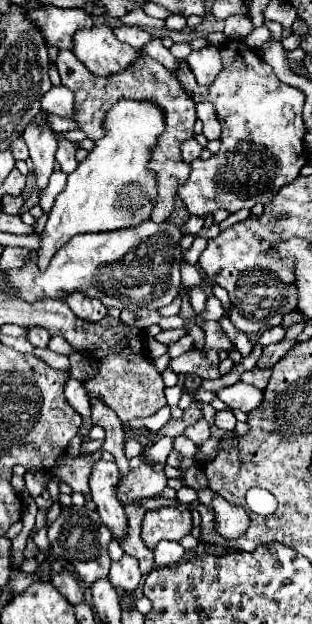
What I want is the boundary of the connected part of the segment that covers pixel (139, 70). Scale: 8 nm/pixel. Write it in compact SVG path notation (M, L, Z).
M60 51L58 59L56 59L56 67L58 67L58 73L60 73L62 85L72 89L74 95L76 95L78 115L74 117L74 121L78 121L80 129L86 131L88 137L94 139L94 141L98 141L98 139L102 139L102 135L106 135L106 129L104 129L106 113L120 99L134 99L134 101L154 103L164 111L166 127L164 127L164 133L158 137L158 143L152 149L150 161L148 161L146 167L156 177L156 199L154 199L152 219L156 223L162 223L164 219L168 219L170 211L174 209L176 189L178 189L178 185L182 185L186 181L186 177L190 173L190 167L186 167L186 163L180 159L180 145L182 145L182 141L192 137L192 129L194 129L194 123L198 119L196 117L196 103L190 99L190 95L186 91L182 91L174 73L170 73L158 61L146 59L142 55L142 59L138 59L138 63L134 63L134 67L130 67L130 71L122 71L122 73L110 75L110 77L96 77L94 73L90 73L80 63L80 59L72 51Z

